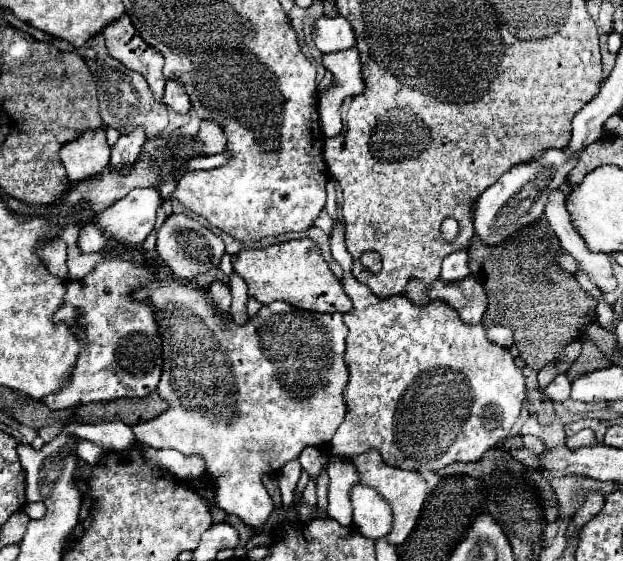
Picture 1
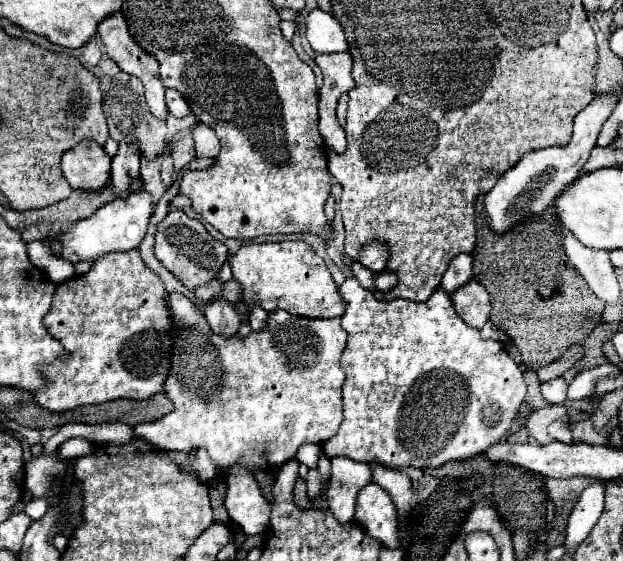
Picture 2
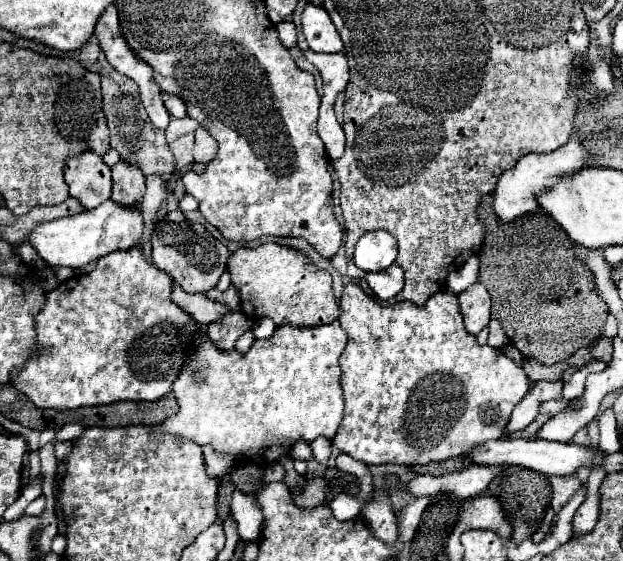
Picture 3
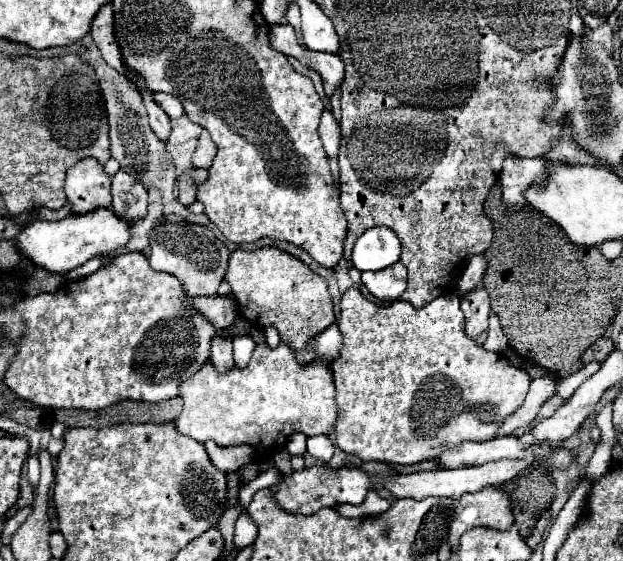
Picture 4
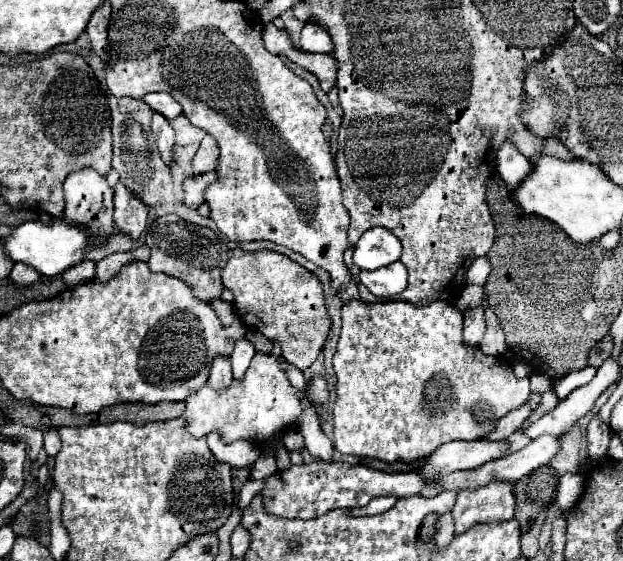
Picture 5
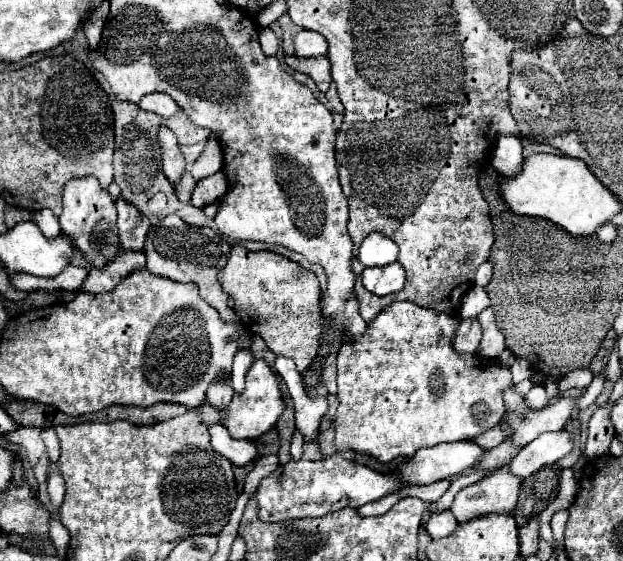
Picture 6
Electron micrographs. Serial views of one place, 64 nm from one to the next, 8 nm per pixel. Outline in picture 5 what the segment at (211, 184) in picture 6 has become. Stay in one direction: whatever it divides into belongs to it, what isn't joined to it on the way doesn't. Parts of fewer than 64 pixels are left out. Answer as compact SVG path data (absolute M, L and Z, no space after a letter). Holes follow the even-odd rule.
M206 172L200 176L184 178L184 204L190 208L198 208L204 202L204 188L214 182L214 172Z

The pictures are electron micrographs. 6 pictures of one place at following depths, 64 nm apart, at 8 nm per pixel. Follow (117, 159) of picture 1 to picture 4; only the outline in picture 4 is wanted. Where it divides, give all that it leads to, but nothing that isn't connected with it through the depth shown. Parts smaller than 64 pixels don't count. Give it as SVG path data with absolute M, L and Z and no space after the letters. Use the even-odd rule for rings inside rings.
M118 170L112 180L112 210L130 222L140 220L146 214L148 194L142 182L136 182L134 174Z

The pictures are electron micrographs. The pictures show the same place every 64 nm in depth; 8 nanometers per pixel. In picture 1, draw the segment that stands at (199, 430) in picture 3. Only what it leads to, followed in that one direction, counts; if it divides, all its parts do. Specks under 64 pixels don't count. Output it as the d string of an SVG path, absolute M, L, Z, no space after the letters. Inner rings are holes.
M88 202L72 206L64 216L60 216L60 222L60 238L68 248L66 264L70 280L92 274L94 266L104 262L104 258L126 258L150 272L150 282L132 290L130 298L148 302L154 310L162 336L162 378L156 390L170 408L150 422L132 426L136 440L158 450L174 448L186 456L198 454L206 464L208 478L214 482L216 506L238 516L246 526L262 526L272 514L270 496L262 484L262 474L278 472L286 462L296 460L306 446L314 444L324 448L346 416L348 408L344 402L344 390L350 374L344 362L348 328L342 322L342 314L308 312L298 310L288 302L272 302L264 304L254 318L248 318L246 324L236 324L232 314L222 316L216 312L216 304L208 288L176 276L160 278L160 264L148 258L140 248L116 244L108 250L100 250L98 254L82 254L82 250L78 250L78 234L82 232L82 226L96 222L96 214L88 208Z

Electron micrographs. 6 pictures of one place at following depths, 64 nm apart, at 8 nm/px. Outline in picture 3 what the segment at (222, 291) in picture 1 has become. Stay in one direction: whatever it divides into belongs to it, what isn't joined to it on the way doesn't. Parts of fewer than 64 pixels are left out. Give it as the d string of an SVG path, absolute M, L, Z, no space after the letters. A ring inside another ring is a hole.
M226 312L224 316L220 316L218 320L208 324L208 334L210 334L210 338L214 338L216 346L232 348L234 342L238 340L238 336L252 328L252 324L248 324L248 322L250 322L250 318L244 316L242 312Z

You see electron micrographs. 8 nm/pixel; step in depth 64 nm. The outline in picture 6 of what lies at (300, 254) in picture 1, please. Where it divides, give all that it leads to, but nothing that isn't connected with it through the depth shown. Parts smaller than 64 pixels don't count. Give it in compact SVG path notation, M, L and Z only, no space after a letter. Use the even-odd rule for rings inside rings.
M236 244L228 264L218 272L218 280L222 290L234 298L234 312L248 332L262 336L274 354L292 358L300 372L312 364L322 344L324 324L320 310L322 292L314 272L276 252L250 252Z

